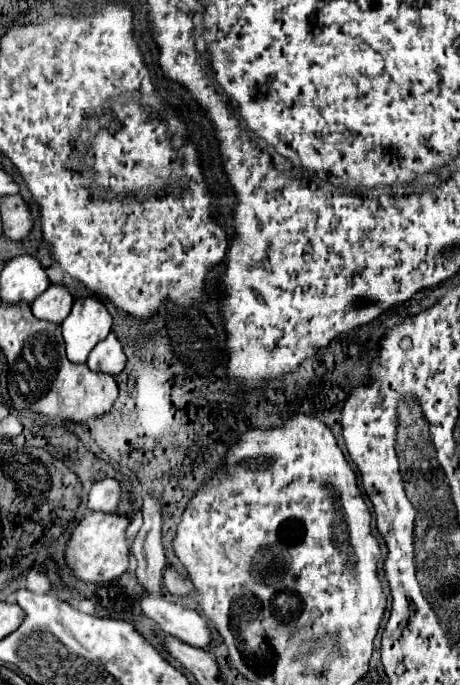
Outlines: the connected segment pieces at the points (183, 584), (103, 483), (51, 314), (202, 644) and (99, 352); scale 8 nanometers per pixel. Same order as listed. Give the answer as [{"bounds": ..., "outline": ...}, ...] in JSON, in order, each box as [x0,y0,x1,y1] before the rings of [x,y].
[{"bounds":[163,566,193,596],"outline":[[[165,566],[165,570],[163,570],[163,584],[171,594],[177,594],[177,596],[187,596],[193,590],[191,580],[187,576],[181,576],[179,572],[175,572],[171,566]]]},{"bounds":[87,478,119,512],"outline":[[[103,478],[93,484],[87,500],[87,510],[99,510],[99,512],[115,512],[119,504],[119,484],[113,478]]]},{"bounds":[33,284,73,324],"outline":[[[51,284],[33,304],[33,316],[39,320],[47,320],[53,324],[61,324],[69,312],[71,312],[71,304],[73,304],[73,296],[69,294],[69,290],[65,286],[57,286]]]},{"bounds":[141,596,211,648],"outline":[[[143,596],[141,608],[143,608],[143,614],[155,620],[165,634],[175,636],[199,648],[207,648],[211,644],[207,622],[197,610],[185,608],[181,604],[173,604],[157,596]]]},{"bounds":[89,332,125,376],"outline":[[[111,332],[103,342],[95,346],[95,350],[89,354],[89,368],[93,372],[107,372],[111,376],[117,376],[125,368],[125,352],[117,336]]]}]

